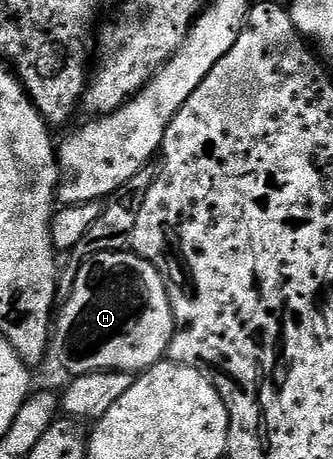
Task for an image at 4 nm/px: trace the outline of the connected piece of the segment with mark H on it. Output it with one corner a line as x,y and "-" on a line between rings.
123,249
110,254
93,254
79,263
73,281
73,291
58,310
54,318
54,329
50,335
50,350
60,361
68,376
97,374
103,370
122,370
126,374
149,370
157,362
165,361
172,334
177,322
172,315
168,289
156,266
134,252
124,254

